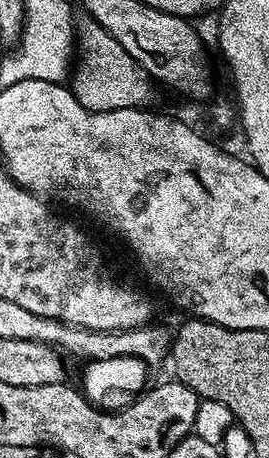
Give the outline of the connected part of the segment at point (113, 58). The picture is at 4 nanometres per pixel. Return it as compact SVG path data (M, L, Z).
M85 18L83 24L77 28L76 47L78 59L76 68L73 70L70 81L70 89L77 101L88 111L108 112L120 108L146 107L152 99L152 87L154 88L151 76L141 69L133 58L126 53L122 45L118 44L100 25L92 19Z

